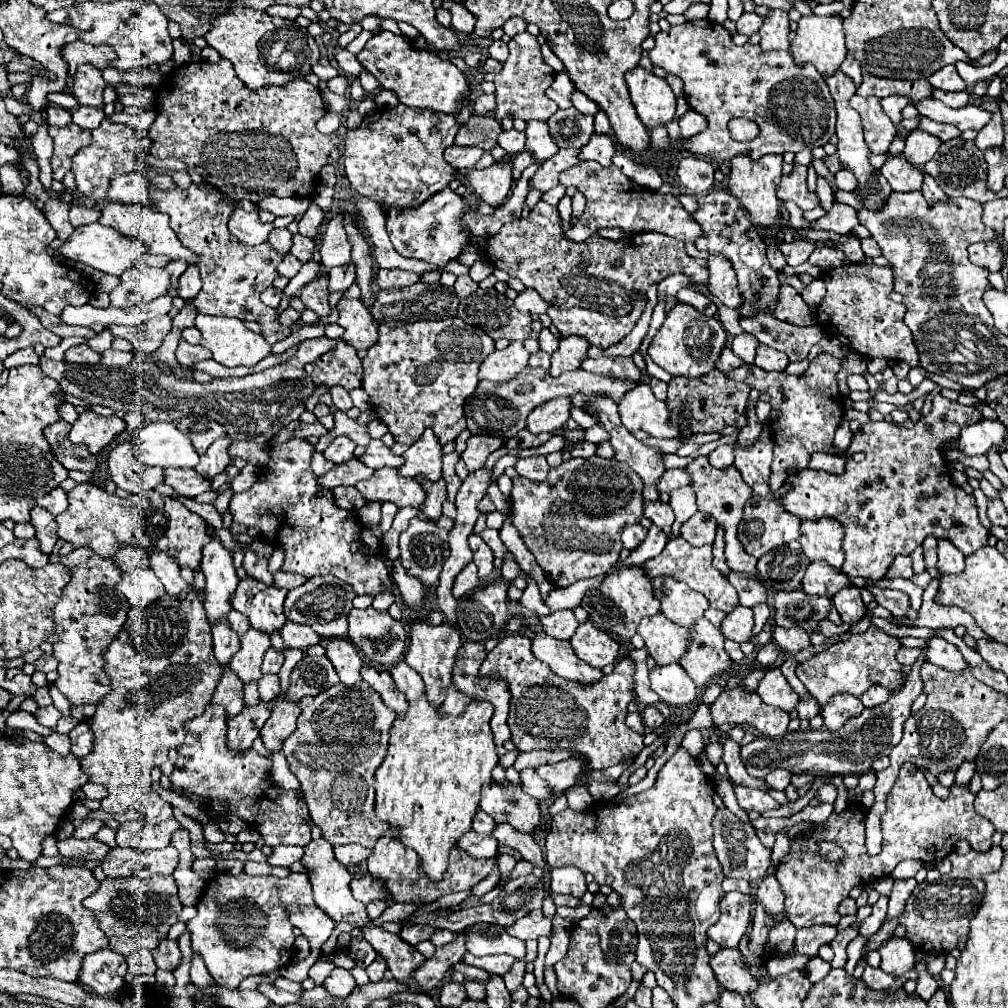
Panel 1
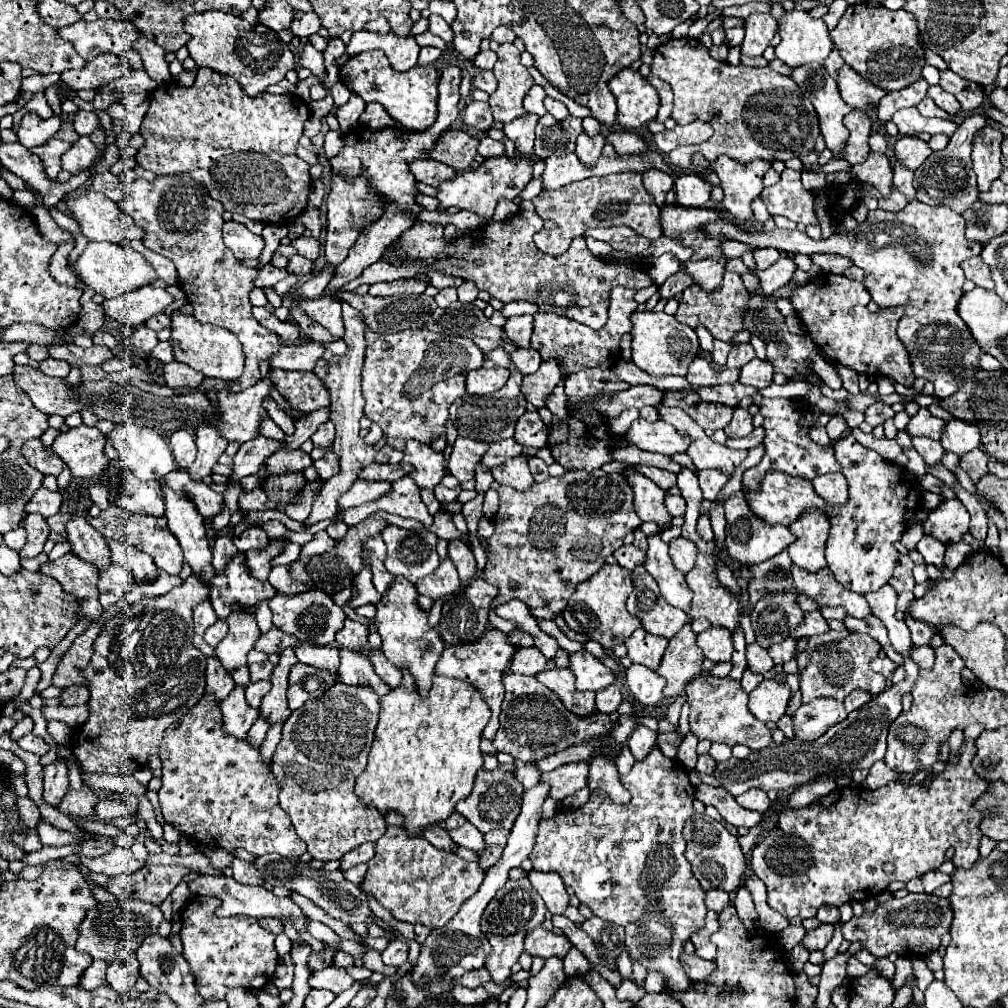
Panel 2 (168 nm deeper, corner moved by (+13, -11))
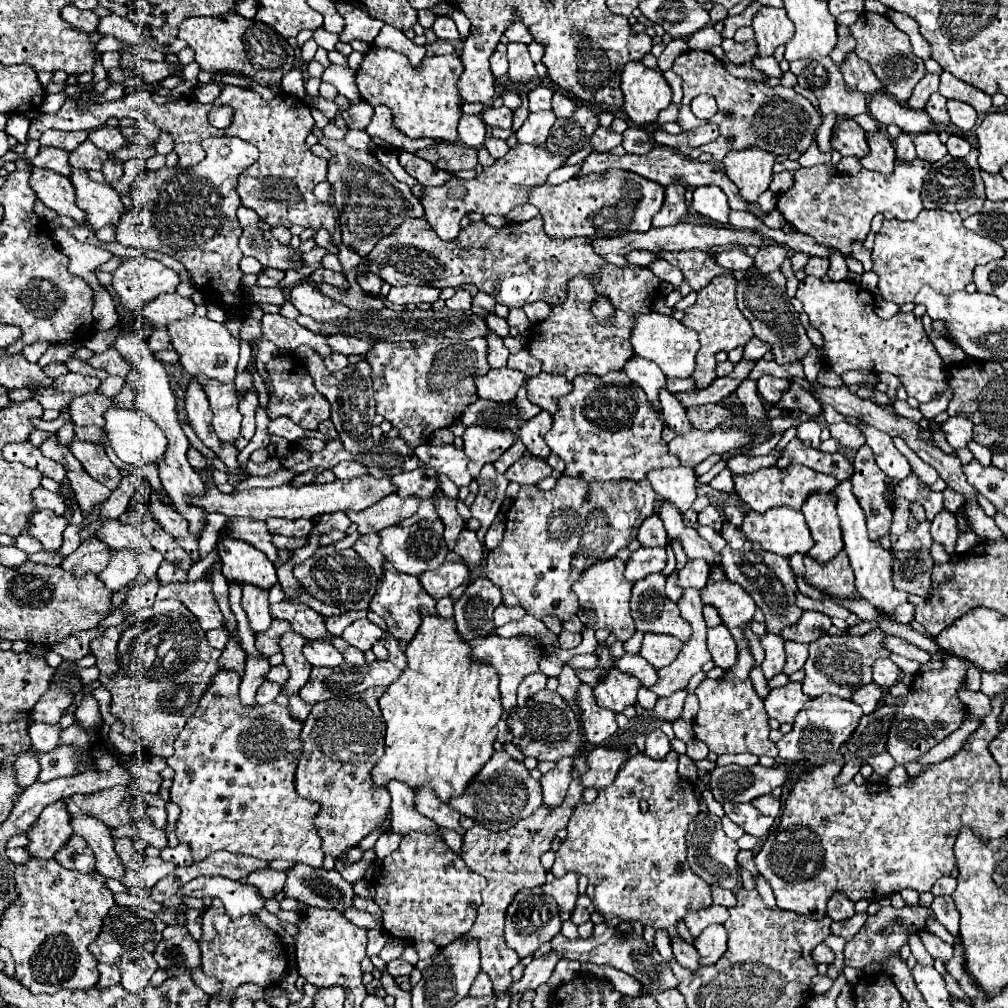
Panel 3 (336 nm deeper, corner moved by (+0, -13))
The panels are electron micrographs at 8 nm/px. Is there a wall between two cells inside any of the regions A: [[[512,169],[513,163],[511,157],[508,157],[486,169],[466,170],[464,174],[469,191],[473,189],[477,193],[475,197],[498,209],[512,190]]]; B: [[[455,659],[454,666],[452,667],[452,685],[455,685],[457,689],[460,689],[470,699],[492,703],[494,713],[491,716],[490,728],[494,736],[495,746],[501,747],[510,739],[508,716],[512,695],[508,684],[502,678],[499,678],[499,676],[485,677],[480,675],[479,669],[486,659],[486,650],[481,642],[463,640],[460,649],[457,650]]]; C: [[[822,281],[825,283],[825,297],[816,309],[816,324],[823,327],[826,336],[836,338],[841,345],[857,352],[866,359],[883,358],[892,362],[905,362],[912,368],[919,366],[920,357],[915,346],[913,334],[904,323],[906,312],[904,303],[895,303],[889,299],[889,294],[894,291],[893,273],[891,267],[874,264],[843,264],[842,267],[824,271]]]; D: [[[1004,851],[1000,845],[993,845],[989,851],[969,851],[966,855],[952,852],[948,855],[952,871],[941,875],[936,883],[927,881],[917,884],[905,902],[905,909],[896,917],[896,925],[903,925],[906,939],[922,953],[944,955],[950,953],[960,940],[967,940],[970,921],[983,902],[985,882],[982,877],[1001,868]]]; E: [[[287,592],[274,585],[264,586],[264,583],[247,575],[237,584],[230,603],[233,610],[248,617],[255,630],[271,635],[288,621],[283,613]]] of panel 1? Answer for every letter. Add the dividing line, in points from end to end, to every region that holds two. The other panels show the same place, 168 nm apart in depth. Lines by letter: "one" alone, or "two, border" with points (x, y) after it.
A: one
B: one
C: one
D: one
E: one

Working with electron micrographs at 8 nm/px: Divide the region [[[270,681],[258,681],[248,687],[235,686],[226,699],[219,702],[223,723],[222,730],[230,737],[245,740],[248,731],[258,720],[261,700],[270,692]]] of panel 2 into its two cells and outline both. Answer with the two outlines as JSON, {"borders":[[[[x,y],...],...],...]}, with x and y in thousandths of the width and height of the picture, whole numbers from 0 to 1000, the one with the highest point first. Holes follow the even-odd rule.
{"borders":[[[[263,675],[249,678],[246,682],[243,682],[243,692],[246,695],[246,699],[257,703],[260,692],[268,687],[268,684],[269,677]]],[[[233,681],[224,693],[217,696],[217,703],[221,711],[221,727],[239,734],[245,733],[246,725],[256,714],[257,703],[246,699],[243,682]]]]}

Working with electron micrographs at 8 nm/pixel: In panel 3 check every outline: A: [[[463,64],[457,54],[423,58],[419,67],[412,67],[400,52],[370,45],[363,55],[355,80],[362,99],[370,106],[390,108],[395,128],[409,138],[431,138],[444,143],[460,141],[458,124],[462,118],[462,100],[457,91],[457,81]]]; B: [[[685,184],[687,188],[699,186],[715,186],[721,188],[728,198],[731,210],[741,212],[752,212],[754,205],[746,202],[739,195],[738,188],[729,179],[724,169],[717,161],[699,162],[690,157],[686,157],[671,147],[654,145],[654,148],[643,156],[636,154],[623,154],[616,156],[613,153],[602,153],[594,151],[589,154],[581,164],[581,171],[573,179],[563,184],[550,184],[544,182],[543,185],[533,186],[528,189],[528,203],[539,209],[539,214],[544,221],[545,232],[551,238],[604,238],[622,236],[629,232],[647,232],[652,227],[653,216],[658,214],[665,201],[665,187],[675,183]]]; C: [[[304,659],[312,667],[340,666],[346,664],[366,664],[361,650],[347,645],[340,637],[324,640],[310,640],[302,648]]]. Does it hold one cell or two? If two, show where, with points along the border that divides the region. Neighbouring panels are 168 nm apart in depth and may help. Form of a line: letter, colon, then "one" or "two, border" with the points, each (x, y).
A: one
B: two, border (576, 177), (587, 173), (602, 173), (609, 167), (619, 167), (646, 177), (664, 187)
C: two, border (329, 638), (330, 643), (341, 654), (344, 662)

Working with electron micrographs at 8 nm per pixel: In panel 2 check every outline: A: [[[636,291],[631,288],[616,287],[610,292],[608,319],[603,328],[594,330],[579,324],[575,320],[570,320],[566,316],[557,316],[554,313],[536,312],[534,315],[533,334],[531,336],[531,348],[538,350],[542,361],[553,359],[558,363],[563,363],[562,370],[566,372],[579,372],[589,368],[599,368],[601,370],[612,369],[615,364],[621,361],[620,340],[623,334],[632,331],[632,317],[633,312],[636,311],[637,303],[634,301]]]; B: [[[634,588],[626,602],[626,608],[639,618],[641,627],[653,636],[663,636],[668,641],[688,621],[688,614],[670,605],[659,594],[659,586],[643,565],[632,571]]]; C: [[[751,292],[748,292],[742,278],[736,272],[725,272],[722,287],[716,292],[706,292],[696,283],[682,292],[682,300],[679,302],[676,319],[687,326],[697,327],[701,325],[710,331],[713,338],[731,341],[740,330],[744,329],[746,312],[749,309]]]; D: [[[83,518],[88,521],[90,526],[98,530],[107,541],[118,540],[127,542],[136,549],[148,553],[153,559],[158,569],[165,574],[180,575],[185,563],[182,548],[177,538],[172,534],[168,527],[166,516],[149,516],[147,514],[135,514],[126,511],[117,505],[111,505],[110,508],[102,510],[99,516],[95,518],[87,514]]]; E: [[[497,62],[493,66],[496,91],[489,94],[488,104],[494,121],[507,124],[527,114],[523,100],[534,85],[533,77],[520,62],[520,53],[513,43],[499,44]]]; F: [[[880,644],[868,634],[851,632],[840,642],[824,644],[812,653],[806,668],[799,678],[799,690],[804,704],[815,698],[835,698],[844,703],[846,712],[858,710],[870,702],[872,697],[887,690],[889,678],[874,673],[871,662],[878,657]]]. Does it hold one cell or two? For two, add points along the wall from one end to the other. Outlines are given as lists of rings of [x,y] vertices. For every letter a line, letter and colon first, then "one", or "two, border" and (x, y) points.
A: one
B: one
C: one
D: one
E: one
F: two, border (873, 696), (862, 689), (854, 689), (843, 701)

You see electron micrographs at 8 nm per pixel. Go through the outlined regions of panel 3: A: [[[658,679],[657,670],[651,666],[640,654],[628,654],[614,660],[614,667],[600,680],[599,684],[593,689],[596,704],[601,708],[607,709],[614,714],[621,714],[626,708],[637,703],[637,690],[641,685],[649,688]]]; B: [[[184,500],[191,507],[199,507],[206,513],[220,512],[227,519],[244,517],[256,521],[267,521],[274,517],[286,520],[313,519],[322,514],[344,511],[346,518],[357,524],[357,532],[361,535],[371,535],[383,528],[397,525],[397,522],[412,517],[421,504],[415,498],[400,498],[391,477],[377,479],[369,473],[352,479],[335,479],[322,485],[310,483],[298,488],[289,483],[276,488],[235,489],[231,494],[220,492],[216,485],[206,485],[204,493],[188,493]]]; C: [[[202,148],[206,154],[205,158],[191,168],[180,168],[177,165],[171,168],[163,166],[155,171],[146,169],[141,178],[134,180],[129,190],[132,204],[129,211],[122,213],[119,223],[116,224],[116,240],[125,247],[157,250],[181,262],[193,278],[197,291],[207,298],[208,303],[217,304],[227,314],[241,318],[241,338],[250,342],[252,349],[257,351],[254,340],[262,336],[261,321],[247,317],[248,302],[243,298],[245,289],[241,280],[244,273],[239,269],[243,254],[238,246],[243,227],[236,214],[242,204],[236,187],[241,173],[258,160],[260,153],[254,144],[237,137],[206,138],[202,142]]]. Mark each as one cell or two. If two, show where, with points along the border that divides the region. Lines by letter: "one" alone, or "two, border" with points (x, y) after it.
A: two, border (614, 667), (632, 675), (642, 684)
B: two, border (395, 493), (385, 495), (363, 509), (347, 508), (344, 511)
C: one

